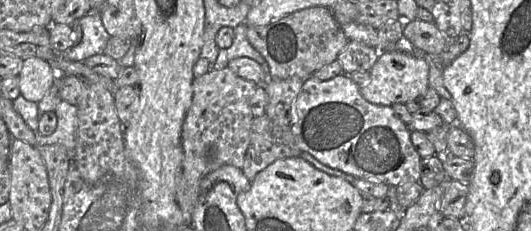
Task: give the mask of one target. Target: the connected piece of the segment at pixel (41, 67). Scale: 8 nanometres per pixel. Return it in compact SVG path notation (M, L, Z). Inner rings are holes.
M31 57L23 60L17 77L20 94L27 100L38 103L49 92L58 73L50 61Z

